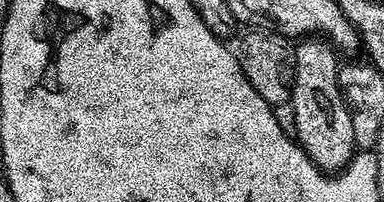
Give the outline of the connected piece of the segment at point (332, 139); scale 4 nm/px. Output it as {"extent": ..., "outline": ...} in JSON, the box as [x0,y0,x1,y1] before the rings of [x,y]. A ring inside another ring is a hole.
{"extent":[288,39,356,174],"outline":[[[325,39],[299,40],[293,46],[293,53],[294,86],[288,102],[296,115],[296,131],[293,136],[310,156],[312,163],[316,163],[316,167],[320,167],[324,173],[337,174],[354,160],[356,152],[352,115],[338,82],[339,54]]]}

